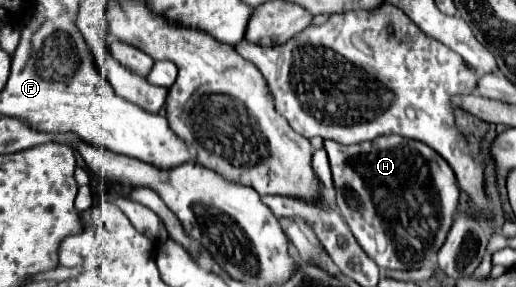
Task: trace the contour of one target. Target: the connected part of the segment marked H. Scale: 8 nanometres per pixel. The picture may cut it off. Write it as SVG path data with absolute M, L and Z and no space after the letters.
M385 135L359 145L341 145L327 139L325 151L331 161L337 205L363 251L377 261L379 267L387 269L433 267L437 263L437 251L451 229L459 201L457 179L447 161L435 155L425 143L403 139L401 135Z

